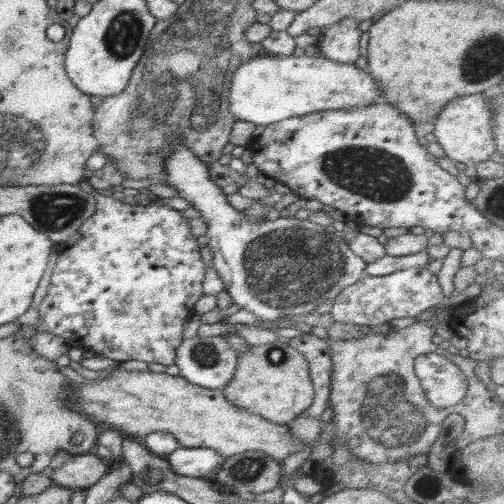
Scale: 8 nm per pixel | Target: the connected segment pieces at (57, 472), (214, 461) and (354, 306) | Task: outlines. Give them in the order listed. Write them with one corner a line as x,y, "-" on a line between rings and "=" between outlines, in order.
89,453
71,455
63,457
62,466
49,470
48,474
58,486
86,490
107,473
109,465
110,462
=
196,447
176,448
168,456
164,456
174,473
184,476
201,477
210,479
218,468
223,464
224,458
216,453
214,449
=
427,267
398,270
384,276
364,275
352,286
340,290
332,304
332,318
342,327
385,326
393,319
412,318
434,307
446,305
446,297
438,284
438,277

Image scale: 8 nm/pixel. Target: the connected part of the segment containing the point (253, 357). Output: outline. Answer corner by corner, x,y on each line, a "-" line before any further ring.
282,339
262,346
251,345
248,352
239,355
234,378
221,391
234,406
258,414
272,424
278,425
287,425
294,417
302,415
304,410
308,411
314,402
314,385
312,385
308,372
308,360

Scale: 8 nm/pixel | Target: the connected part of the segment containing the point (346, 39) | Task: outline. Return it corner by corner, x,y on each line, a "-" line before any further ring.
342,18
340,22
322,28
320,32
322,40
317,42
317,46
322,56
328,60
334,60
340,64
355,64
355,61
361,56
360,51
358,51
360,46
358,41
361,34
362,31
358,28
358,22
354,18

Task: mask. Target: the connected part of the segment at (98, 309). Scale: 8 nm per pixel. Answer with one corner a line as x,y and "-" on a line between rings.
86,179
78,186
83,192
89,193
94,198
96,211
66,243
57,244
58,258
56,258
56,264
52,268
47,294
39,305
41,323
46,326
49,333
64,339
69,348
82,347
86,349
87,354
100,355
120,363
126,360
143,360
147,363
157,362
164,366
172,366
176,360
176,350
183,341
182,328
196,314
195,304
204,295
202,284
207,268
202,261
200,248
196,242
197,238
191,234
189,220
184,218
181,212
163,206
159,202
152,202
150,206
123,204
119,201
119,195
104,196
98,192
98,189
91,187

